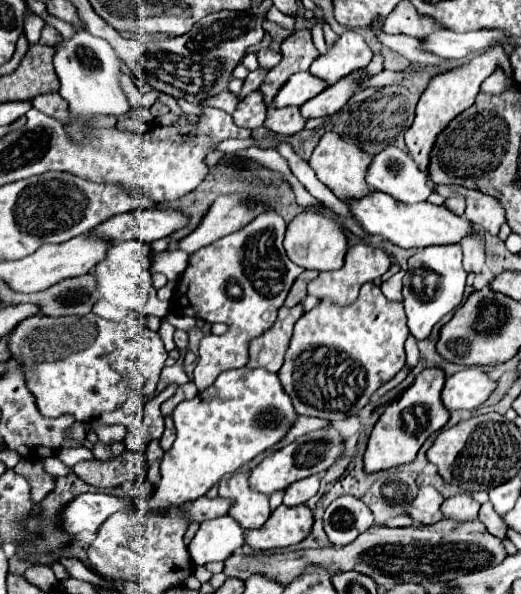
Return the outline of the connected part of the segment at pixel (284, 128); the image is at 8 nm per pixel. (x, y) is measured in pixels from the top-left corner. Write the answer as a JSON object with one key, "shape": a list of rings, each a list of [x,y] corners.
{"shape":[[[288,106],[288,108],[268,108],[264,126],[274,132],[280,132],[280,134],[296,134],[296,132],[304,130],[306,122],[308,120],[300,116],[298,106]]]}

